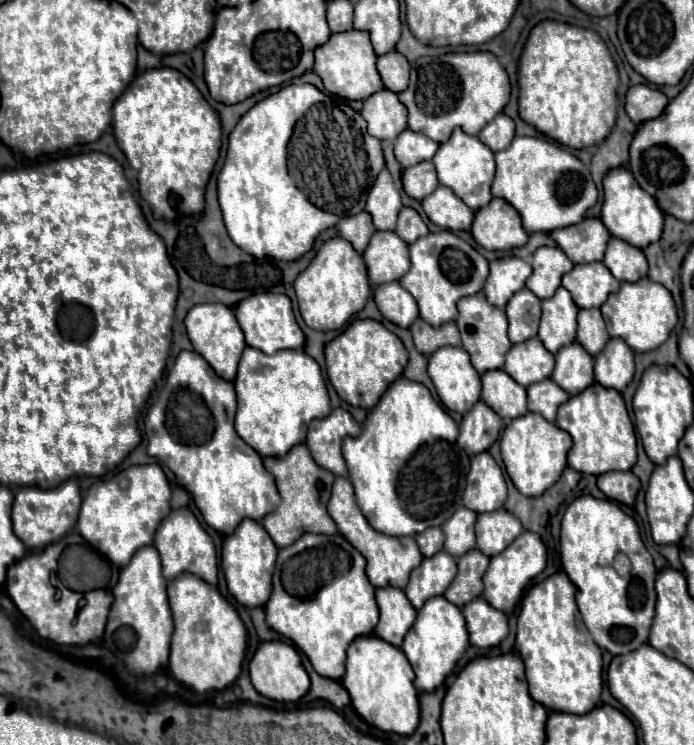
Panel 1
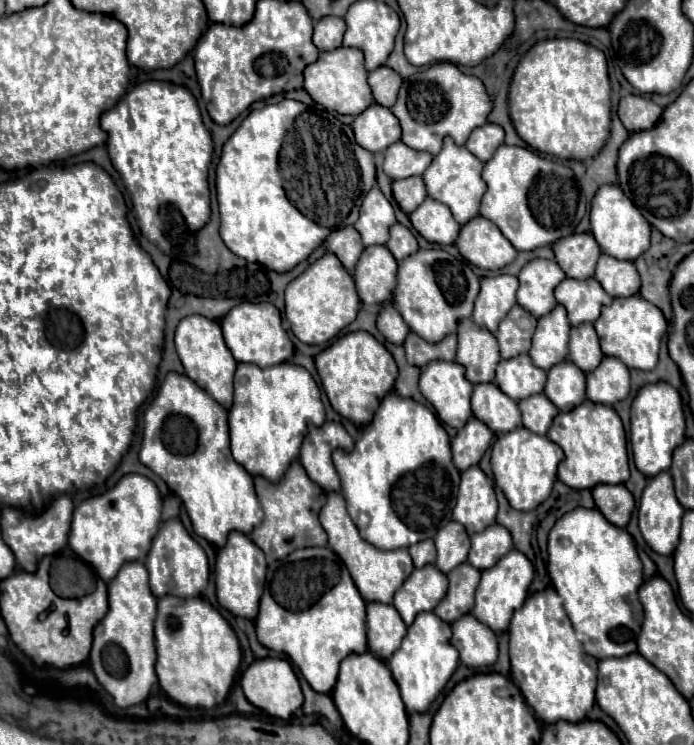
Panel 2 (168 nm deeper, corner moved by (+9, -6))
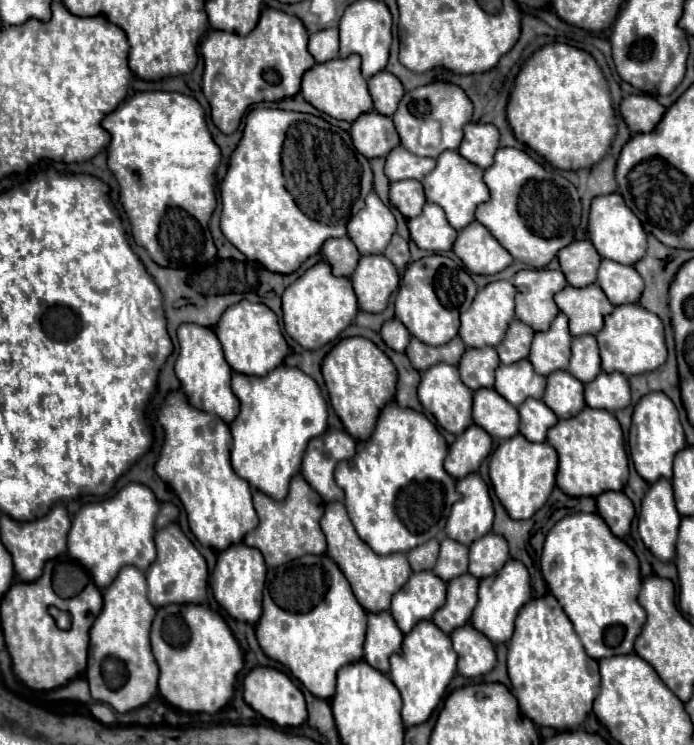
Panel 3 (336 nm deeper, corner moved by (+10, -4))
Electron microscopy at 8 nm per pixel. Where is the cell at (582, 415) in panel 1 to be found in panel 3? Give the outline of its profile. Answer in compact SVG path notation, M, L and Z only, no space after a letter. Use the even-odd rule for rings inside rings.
M584 408L580 414L568 418L568 420L558 420L556 426L548 430L548 444L552 444L558 452L558 474L556 474L556 484L562 488L564 494L568 496L598 496L600 492L606 490L622 490L628 480L628 454L624 448L624 434L614 418L612 412L600 412L594 408Z

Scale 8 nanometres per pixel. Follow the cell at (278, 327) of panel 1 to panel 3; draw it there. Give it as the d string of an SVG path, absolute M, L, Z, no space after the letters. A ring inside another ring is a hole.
M248 300L232 304L222 314L220 322L214 326L214 332L222 344L222 350L224 350L228 364L236 372L248 372L254 376L264 376L272 368L280 366L288 354L288 344L282 336L278 318L266 304L254 304Z

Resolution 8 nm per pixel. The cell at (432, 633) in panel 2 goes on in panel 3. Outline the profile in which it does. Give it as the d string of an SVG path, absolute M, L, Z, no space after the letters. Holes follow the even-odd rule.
M420 620L412 632L404 636L402 650L390 660L390 680L402 694L402 718L406 726L422 724L430 718L438 702L442 700L446 686L456 674L456 652L452 648L452 640L446 632L436 628L432 620Z

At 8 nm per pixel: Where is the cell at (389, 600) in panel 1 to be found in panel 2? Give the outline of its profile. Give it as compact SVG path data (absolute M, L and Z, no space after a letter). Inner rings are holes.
M379 602L367 604L367 642L371 654L387 662L405 634L407 626L393 606Z

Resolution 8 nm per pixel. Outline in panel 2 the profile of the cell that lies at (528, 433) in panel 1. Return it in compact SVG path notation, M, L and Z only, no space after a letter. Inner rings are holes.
M515 428L507 434L497 436L491 448L491 468L495 484L503 490L511 508L515 510L533 510L545 502L551 494L551 488L557 480L557 464L563 460L563 450L551 442L547 436L533 434L525 428Z

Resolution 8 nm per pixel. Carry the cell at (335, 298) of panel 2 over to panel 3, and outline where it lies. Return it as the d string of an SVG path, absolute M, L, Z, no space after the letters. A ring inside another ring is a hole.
M322 260L308 268L296 282L292 282L282 294L284 310L284 330L306 350L318 350L324 344L338 338L338 334L348 328L358 312L356 294L348 278L334 276L332 266Z

